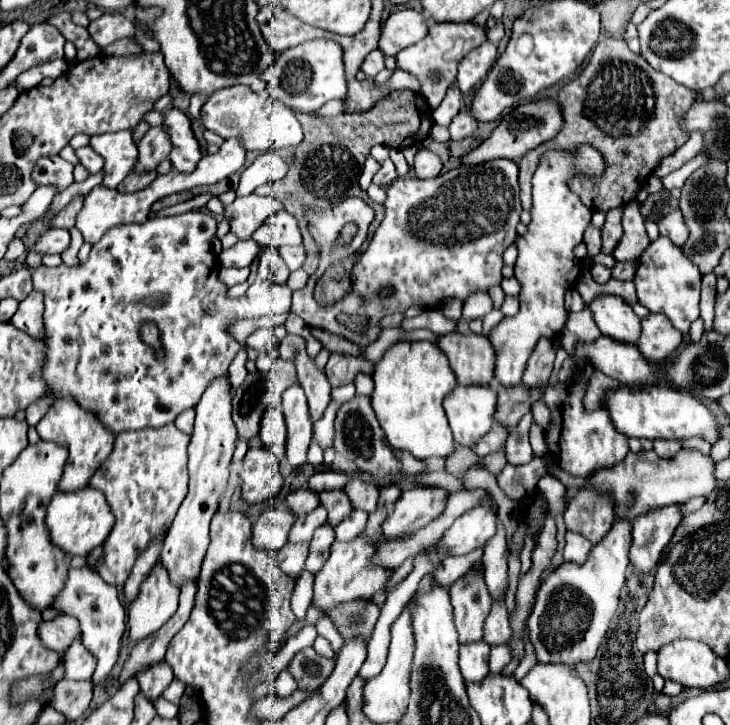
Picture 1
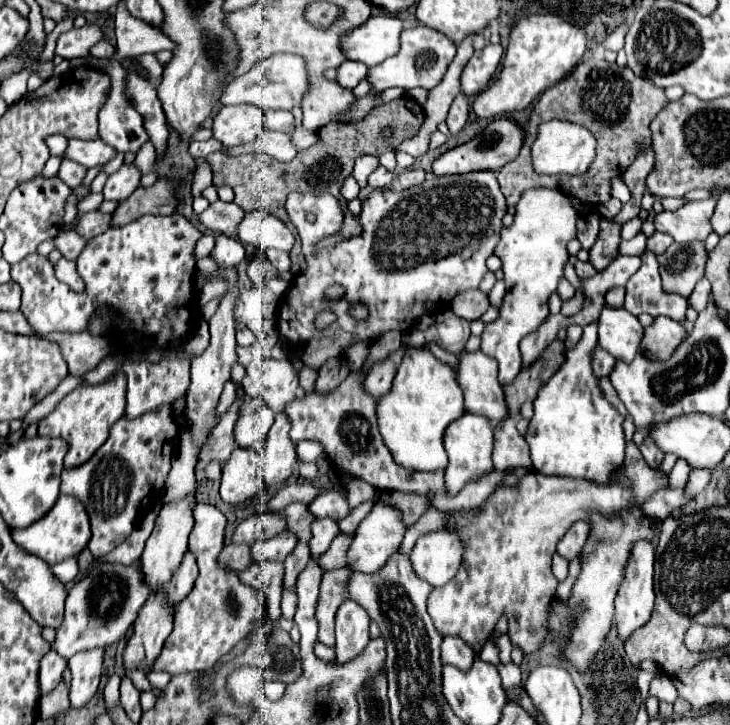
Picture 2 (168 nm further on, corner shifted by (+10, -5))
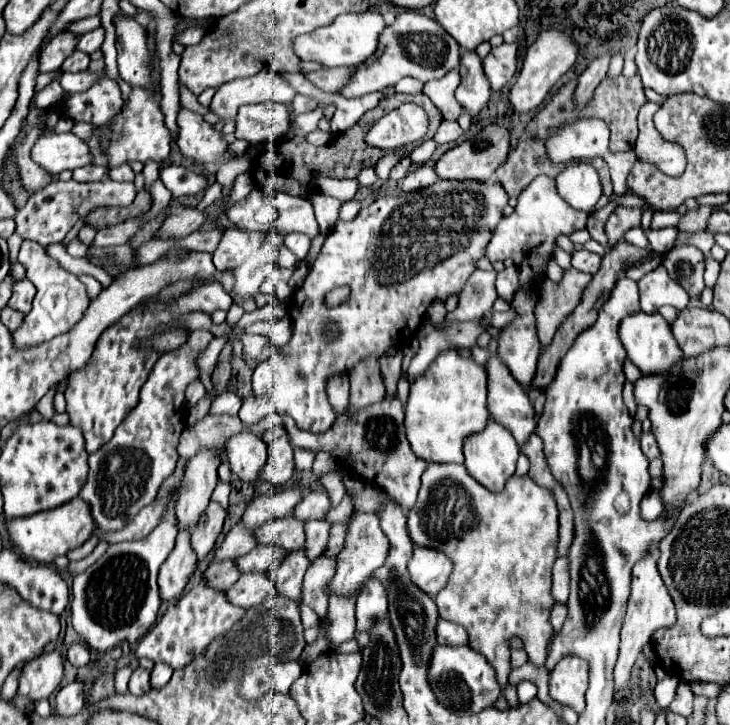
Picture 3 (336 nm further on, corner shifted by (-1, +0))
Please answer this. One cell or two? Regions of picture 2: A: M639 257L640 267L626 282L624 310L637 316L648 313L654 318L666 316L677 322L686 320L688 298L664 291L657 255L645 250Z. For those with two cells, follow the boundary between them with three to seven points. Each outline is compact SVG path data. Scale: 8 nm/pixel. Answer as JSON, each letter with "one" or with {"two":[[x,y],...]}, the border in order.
{"A":"one"}

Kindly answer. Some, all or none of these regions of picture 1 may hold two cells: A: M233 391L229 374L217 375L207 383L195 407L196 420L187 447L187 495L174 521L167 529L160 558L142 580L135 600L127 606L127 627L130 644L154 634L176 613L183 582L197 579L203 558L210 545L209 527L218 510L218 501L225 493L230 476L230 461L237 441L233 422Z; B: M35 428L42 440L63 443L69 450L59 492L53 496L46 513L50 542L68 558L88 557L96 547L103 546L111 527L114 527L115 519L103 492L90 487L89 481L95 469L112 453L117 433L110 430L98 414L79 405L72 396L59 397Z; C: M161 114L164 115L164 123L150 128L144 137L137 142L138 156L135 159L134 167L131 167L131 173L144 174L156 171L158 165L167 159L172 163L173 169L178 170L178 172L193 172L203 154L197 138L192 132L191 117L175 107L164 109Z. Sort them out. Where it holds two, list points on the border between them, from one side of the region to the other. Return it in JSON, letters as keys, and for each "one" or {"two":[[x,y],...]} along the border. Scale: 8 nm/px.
{"A":{"two":[[159,558],[168,570],[169,576],[179,587]]},"B":{"two":[[88,485],[73,491],[59,491]]},"C":{"two":[[160,125],[165,129],[166,135],[169,138],[169,158]]}}

